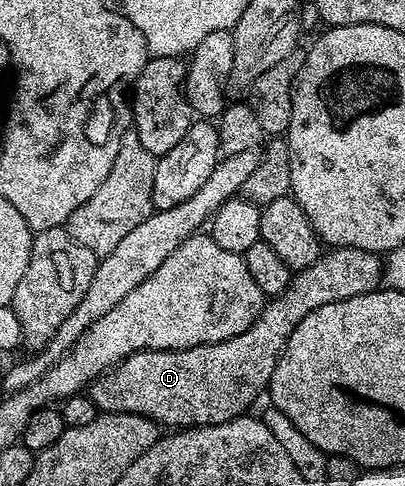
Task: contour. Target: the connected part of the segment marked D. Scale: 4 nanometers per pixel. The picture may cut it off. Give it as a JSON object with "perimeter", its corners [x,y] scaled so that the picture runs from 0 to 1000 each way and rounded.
{"perimeter":[[[830,508],[790,523],[773,545],[726,560],[714,586],[694,605],[662,613],[649,628],[649,642],[585,693],[565,693],[543,706],[509,706],[484,714],[459,714],[452,722],[341,722],[284,749],[257,772],[242,772],[222,790],[220,811],[247,848],[279,854],[353,854],[388,874],[412,883],[459,883],[464,879],[523,879],[538,870],[560,870],[588,862],[612,844],[610,835],[662,802],[674,759],[689,733],[709,714],[723,677],[763,644],[812,628],[822,619],[852,619],[862,611],[899,607],[938,597],[951,574],[951,541],[923,516]]]}

